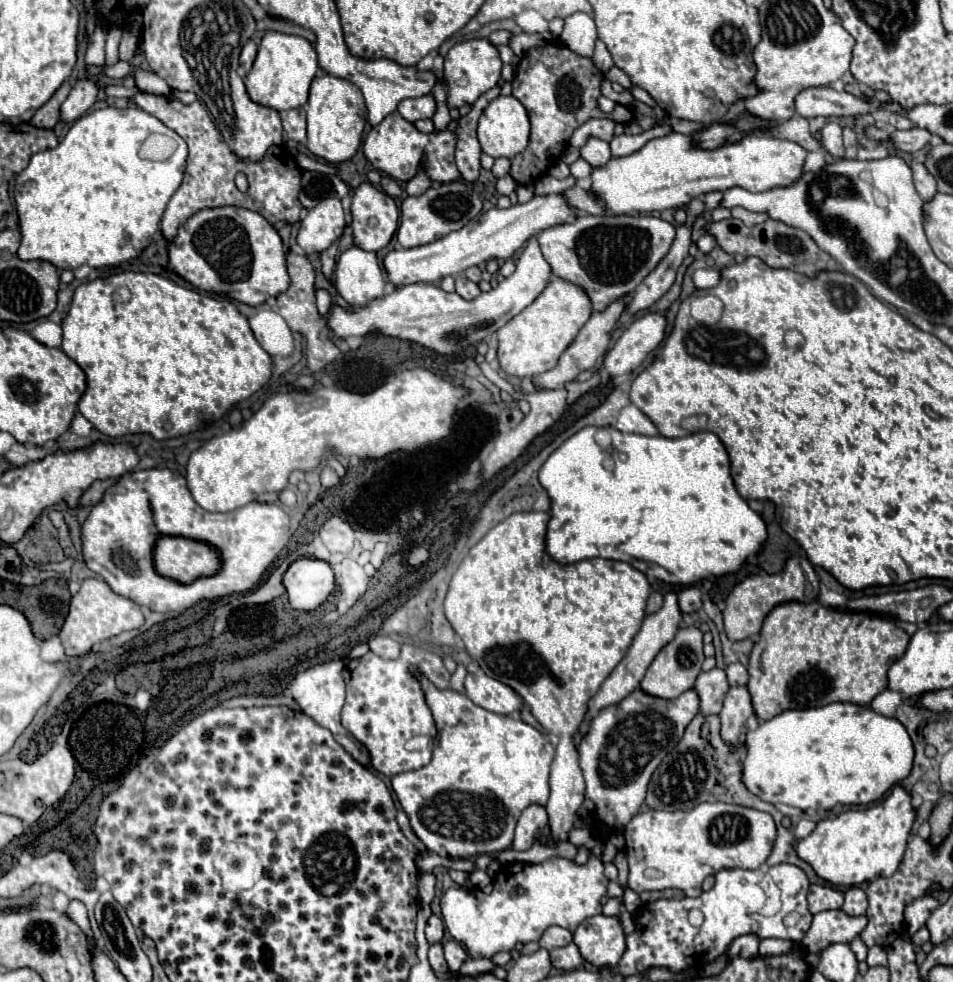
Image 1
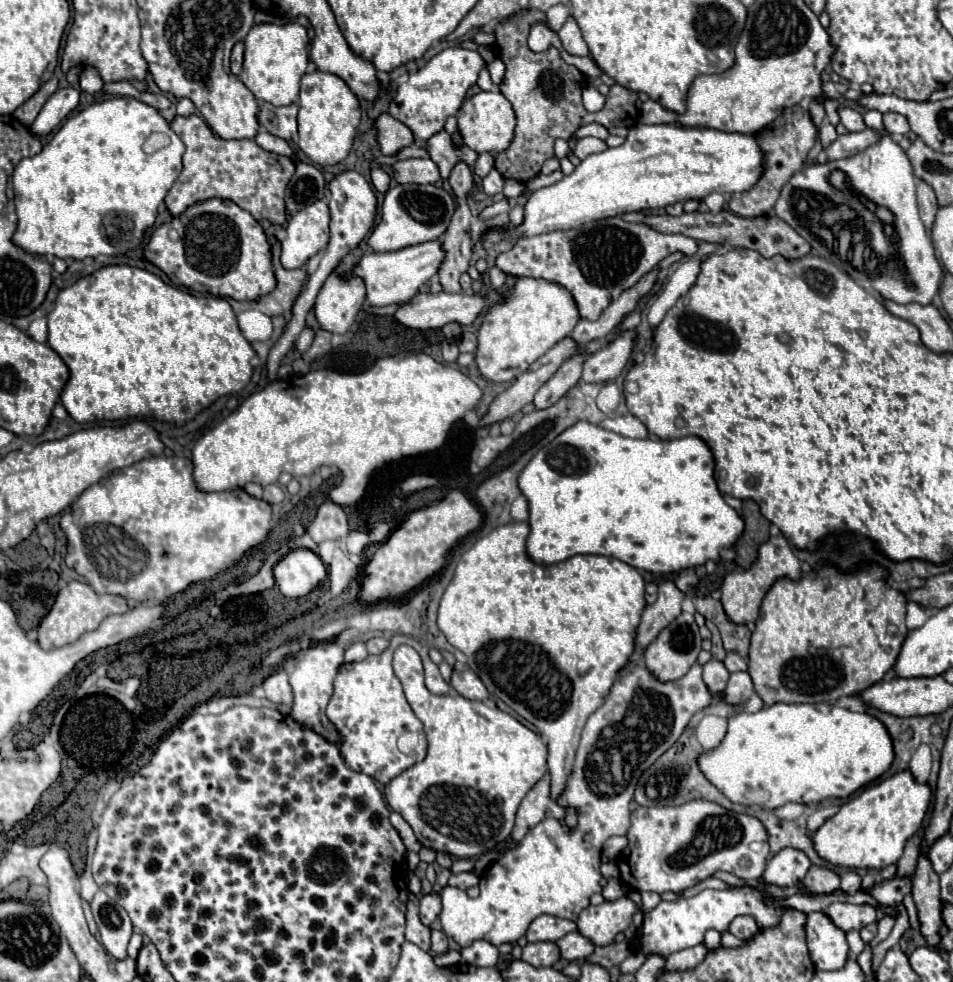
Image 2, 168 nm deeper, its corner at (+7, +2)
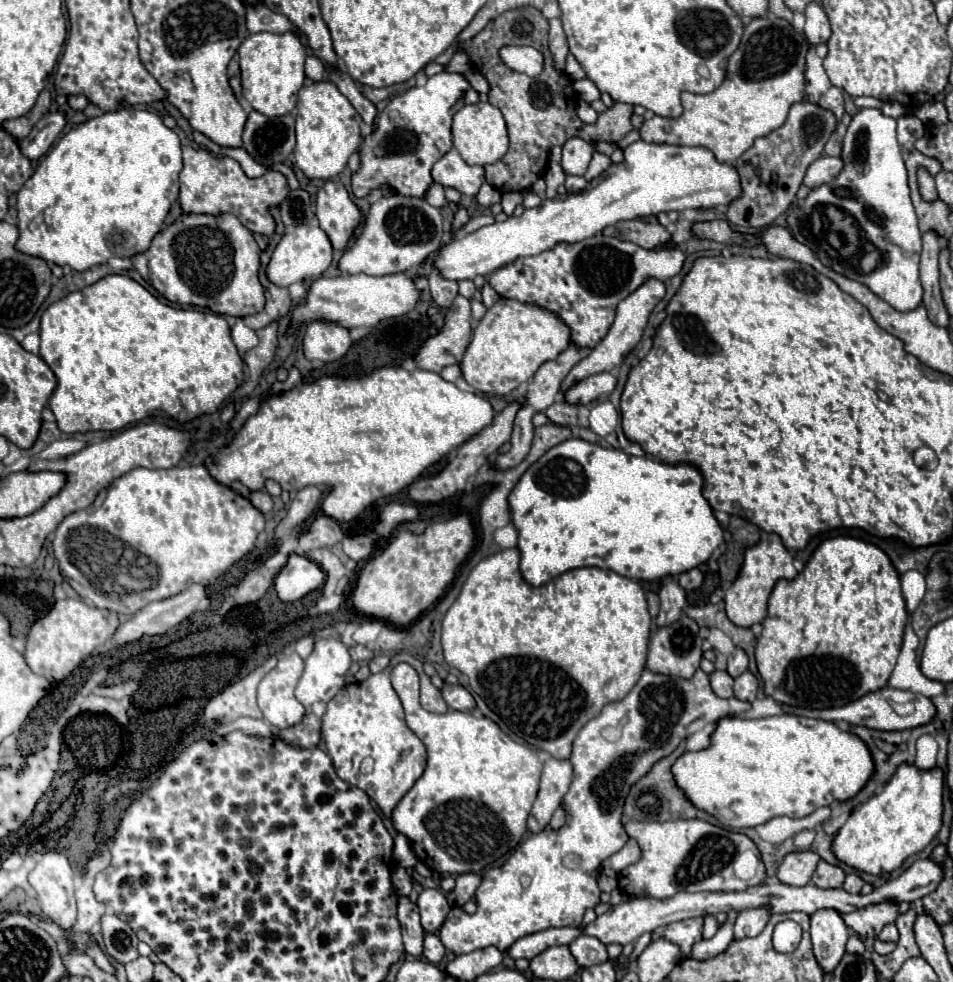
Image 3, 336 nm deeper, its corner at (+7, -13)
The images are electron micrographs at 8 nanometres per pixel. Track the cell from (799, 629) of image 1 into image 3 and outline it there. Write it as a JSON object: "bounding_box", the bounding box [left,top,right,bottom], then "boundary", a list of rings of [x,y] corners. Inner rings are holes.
{"bounding_box":[756,537,908,709],"boundary":[[[834,537],[834,539],[822,541],[820,547],[814,551],[814,555],[810,557],[810,561],[806,563],[806,569],[802,573],[798,573],[798,577],[792,581],[780,579],[776,583],[774,591],[770,593],[768,617],[762,621],[762,635],[758,637],[758,643],[756,643],[756,665],[758,665],[758,673],[764,681],[764,693],[782,705],[802,707],[802,709],[826,709],[826,707],[848,705],[848,703],[864,697],[866,693],[882,689],[884,685],[888,685],[890,673],[896,665],[896,659],[898,659],[898,653],[902,647],[902,635],[904,635],[906,621],[908,621],[908,611],[906,611],[906,603],[902,597],[902,589],[900,589],[900,575],[896,573],[896,569],[892,567],[892,563],[884,551],[880,551],[878,547],[874,547],[866,541],[854,539],[854,537]]]}

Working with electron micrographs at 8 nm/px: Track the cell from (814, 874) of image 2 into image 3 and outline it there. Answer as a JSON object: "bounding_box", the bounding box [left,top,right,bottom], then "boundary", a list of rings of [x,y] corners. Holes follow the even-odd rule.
{"bounding_box":[812,861,846,889],"boundary":[[[820,861],[818,869],[814,871],[812,883],[820,889],[838,889],[838,887],[842,887],[844,877],[846,875],[840,867],[834,867],[834,865],[828,865],[826,861]]]}

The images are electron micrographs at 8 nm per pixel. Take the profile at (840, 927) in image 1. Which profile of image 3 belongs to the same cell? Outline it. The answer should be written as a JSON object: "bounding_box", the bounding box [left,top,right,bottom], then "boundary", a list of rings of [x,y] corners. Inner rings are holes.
{"bounding_box":[842,903,898,937],"boundary":[[[880,903],[880,905],[872,905],[872,907],[864,907],[860,911],[842,915],[844,923],[860,937],[878,937],[878,933],[882,931],[884,925],[894,923],[894,919],[898,917],[898,905],[894,903]]]}

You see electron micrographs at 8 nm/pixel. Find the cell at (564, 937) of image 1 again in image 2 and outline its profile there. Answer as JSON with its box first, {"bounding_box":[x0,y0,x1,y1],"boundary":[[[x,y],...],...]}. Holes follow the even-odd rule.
{"bounding_box":[526,914,576,942],"boundary":[[[542,914],[536,920],[532,920],[532,924],[528,926],[526,940],[528,942],[546,942],[546,940],[556,942],[562,936],[566,936],[568,932],[574,932],[574,930],[576,930],[576,922]]]}

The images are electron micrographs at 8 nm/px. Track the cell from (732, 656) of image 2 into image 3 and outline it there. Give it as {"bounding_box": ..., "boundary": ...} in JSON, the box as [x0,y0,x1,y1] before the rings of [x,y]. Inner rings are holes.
{"bounding_box":[728,649,748,677],"boundary":[[[734,649],[734,653],[728,657],[728,673],[732,677],[742,675],[748,669],[748,657],[742,649]]]}

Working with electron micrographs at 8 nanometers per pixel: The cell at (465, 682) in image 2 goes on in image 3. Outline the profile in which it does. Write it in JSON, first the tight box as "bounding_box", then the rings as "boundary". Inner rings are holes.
{"bounding_box":[442,683,476,711],"boundary":[[[444,683],[442,697],[448,703],[448,707],[452,707],[456,711],[472,711],[472,709],[476,709],[474,697],[462,685],[448,685],[448,683]]]}

